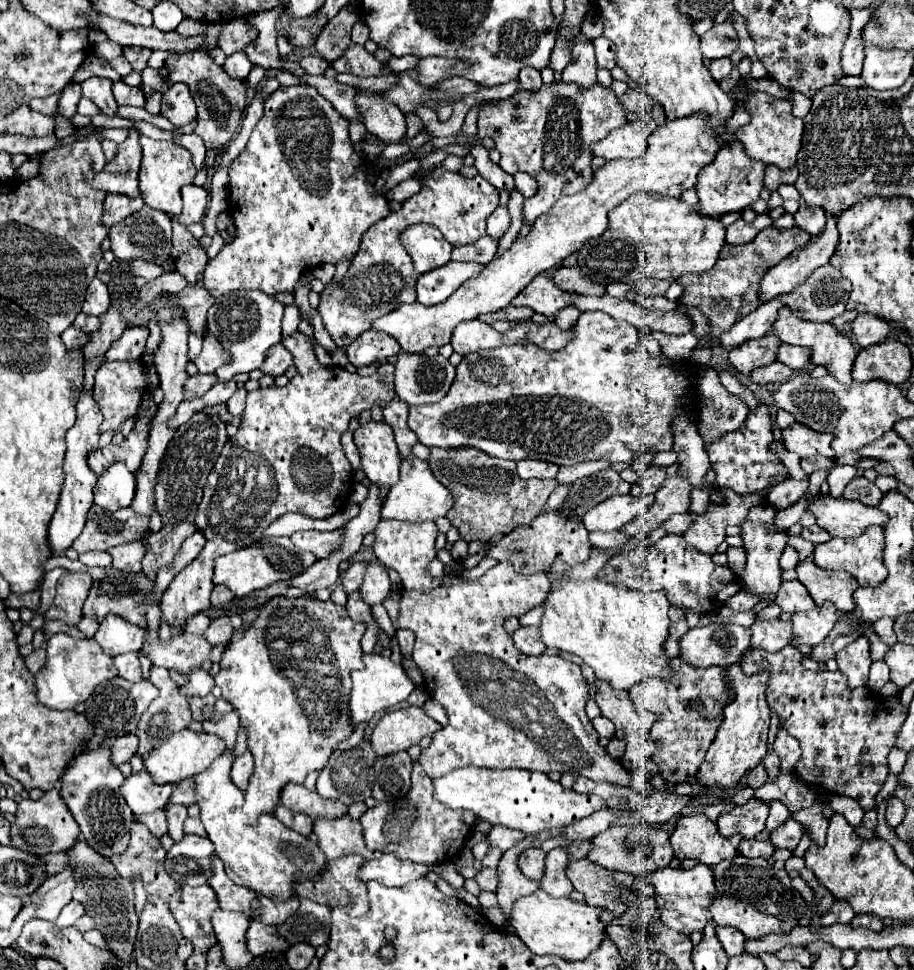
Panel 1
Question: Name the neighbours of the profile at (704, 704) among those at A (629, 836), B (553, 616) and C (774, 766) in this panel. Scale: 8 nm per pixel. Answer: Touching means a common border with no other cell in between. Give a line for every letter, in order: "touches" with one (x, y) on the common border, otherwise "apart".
A: apart
B: touches (657, 677)
C: apart

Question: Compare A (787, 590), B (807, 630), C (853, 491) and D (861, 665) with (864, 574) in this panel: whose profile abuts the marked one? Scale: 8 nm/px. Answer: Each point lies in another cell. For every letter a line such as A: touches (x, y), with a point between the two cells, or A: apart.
A: apart
B: apart
C: apart
D: apart

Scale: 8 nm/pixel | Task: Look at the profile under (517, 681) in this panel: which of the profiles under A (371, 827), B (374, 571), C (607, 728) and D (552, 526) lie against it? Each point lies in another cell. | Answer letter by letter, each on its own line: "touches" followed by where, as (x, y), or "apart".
A: touches (424, 771)
B: touches (382, 564)
C: touches (597, 732)
D: touches (510, 563)

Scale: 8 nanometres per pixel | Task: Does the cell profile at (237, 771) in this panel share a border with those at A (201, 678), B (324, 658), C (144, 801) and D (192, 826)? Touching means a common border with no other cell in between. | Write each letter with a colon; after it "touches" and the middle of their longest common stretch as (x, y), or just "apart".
A: apart
B: touches (253, 768)
C: apart
D: apart

